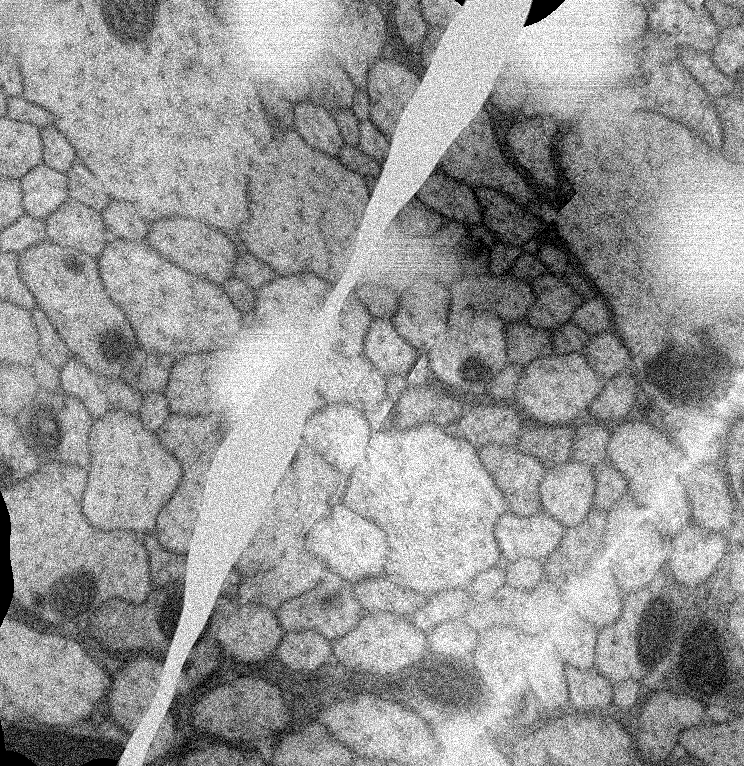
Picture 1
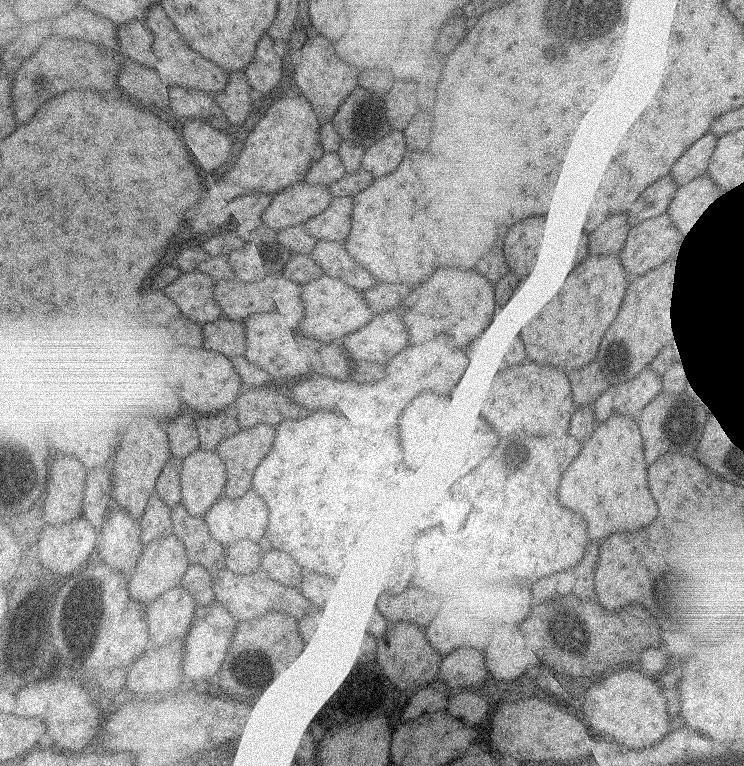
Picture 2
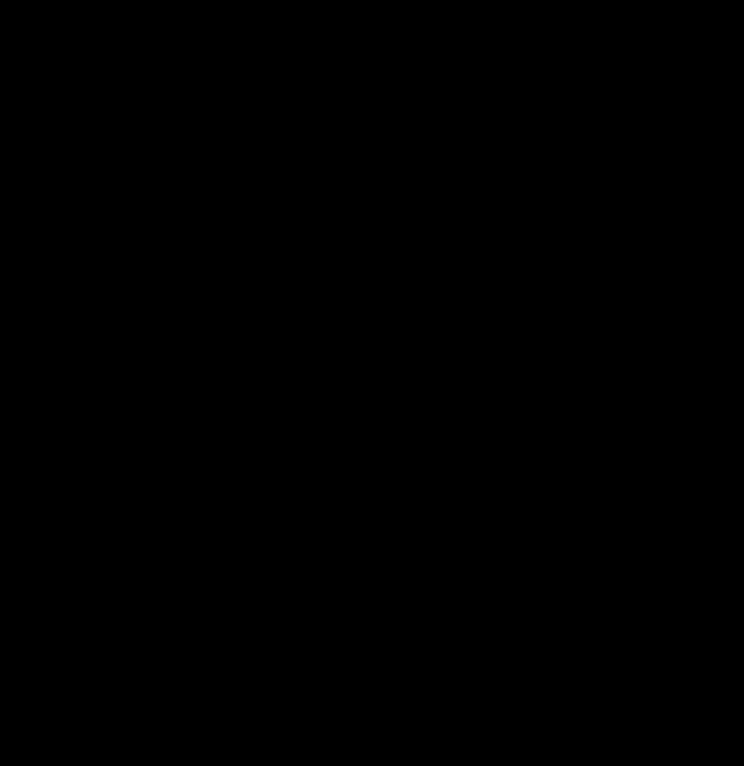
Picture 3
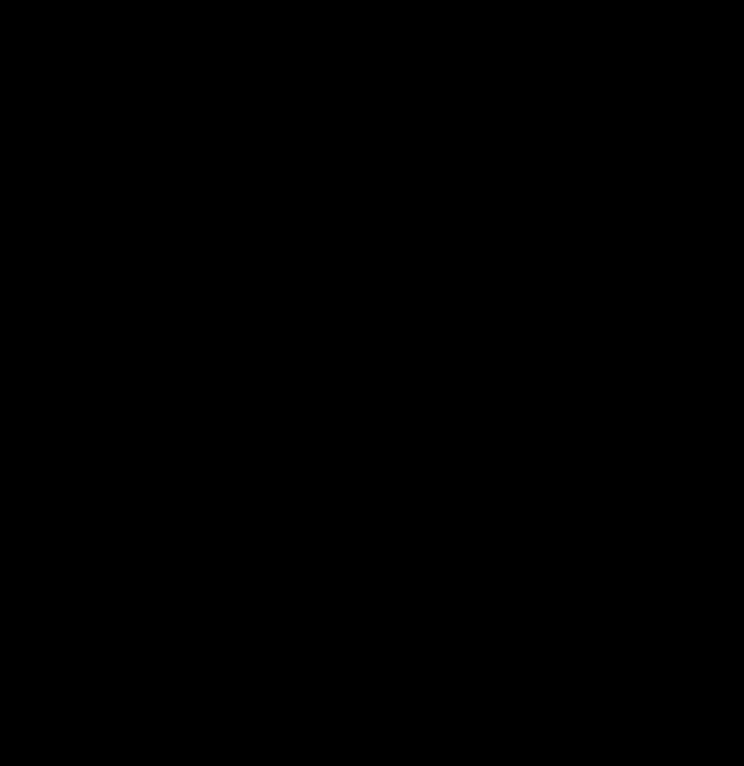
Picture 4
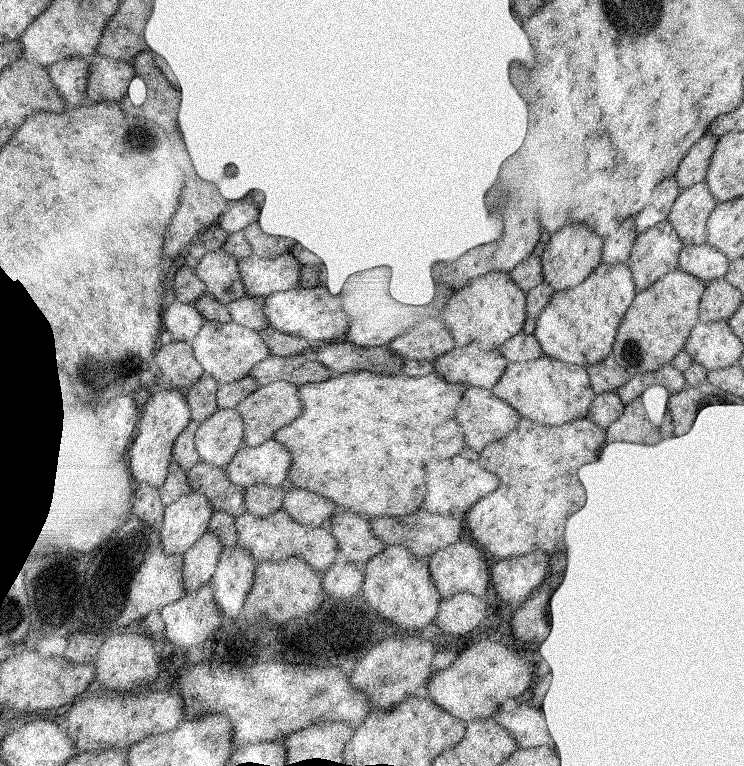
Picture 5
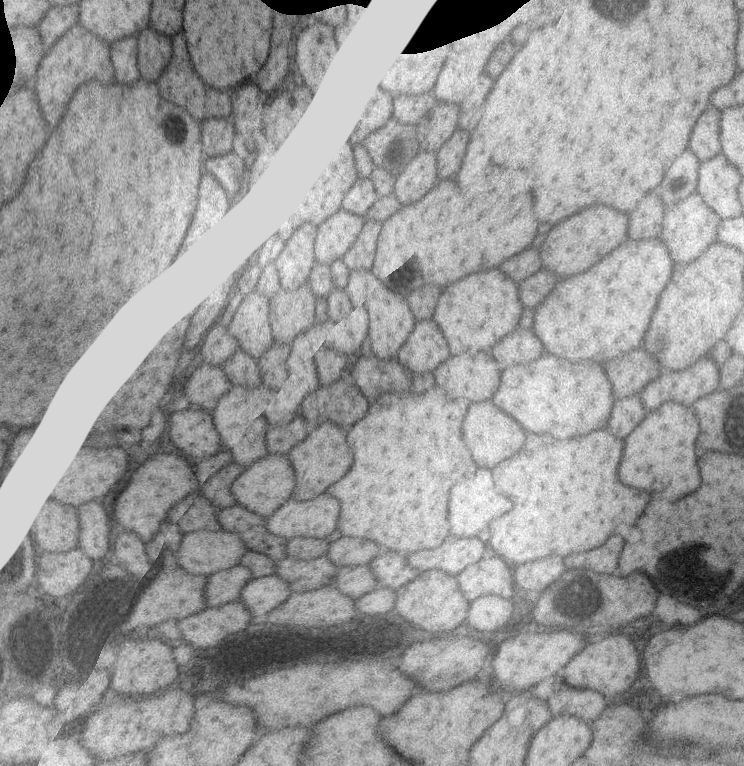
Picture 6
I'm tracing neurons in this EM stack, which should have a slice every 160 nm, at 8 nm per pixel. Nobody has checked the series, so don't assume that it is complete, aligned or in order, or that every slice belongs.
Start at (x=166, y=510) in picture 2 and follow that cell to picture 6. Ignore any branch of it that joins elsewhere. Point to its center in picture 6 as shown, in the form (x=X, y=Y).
(x=202, y=517)

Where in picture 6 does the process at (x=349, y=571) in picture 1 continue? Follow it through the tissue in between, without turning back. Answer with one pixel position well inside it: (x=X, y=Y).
(x=473, y=503)

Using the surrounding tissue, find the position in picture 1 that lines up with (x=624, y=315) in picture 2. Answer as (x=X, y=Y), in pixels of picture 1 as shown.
(x=98, y=292)

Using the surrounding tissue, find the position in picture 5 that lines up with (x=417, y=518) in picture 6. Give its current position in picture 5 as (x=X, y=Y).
(x=386, y=476)

